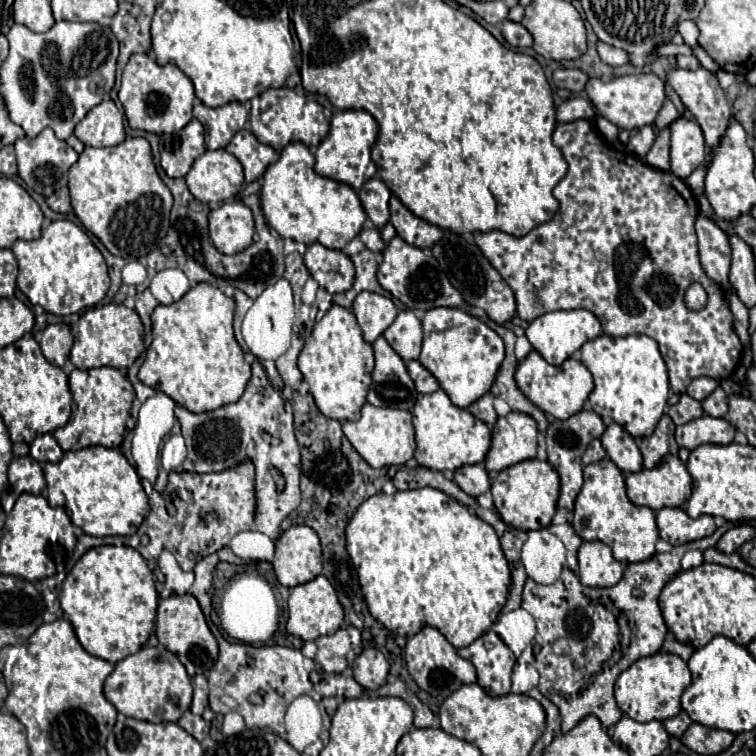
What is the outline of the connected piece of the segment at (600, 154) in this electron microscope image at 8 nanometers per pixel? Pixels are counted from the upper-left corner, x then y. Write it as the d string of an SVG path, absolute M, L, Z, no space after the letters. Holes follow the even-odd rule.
M580 118L556 124L552 142L568 162L566 176L554 188L554 198L560 202L560 208L552 220L520 238L500 230L474 232L476 246L512 288L518 316L530 322L552 310L586 308L600 318L602 330L610 336L646 334L660 346L674 394L684 394L686 386L698 376L714 380L720 376L730 378L740 362L742 344L734 332L734 316L724 290L700 266L694 232L694 220L700 210L686 182L672 176L672 172L662 172L640 162L630 152L616 150L596 130L594 120ZM692 282L702 284L708 294L706 306L696 312L684 302L684 294Z

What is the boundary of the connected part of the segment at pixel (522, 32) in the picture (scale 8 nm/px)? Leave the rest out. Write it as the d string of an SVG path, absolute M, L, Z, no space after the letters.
M504 20L502 22L502 36L506 38L506 42L510 46L516 46L516 48L526 48L526 46L532 46L532 34L518 22L512 22L512 20Z

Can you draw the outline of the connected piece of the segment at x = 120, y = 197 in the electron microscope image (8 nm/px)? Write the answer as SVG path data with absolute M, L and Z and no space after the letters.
M126 138L118 146L110 148L92 148L86 146L84 152L80 154L78 162L70 168L70 198L72 198L72 208L78 216L78 220L84 224L88 232L98 236L102 244L112 252L114 256L120 256L124 260L138 260L152 252L158 244L160 238L166 236L168 226L170 226L170 208L172 208L172 194L166 188L166 184L160 180L150 144L146 138Z

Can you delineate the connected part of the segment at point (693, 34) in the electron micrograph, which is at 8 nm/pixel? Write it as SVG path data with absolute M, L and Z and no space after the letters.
M682 20L680 24L678 24L678 32L682 34L682 38L684 38L684 42L688 44L688 46L698 46L698 42L696 42L696 38L698 38L698 28L696 28L696 24L692 22L692 20Z

